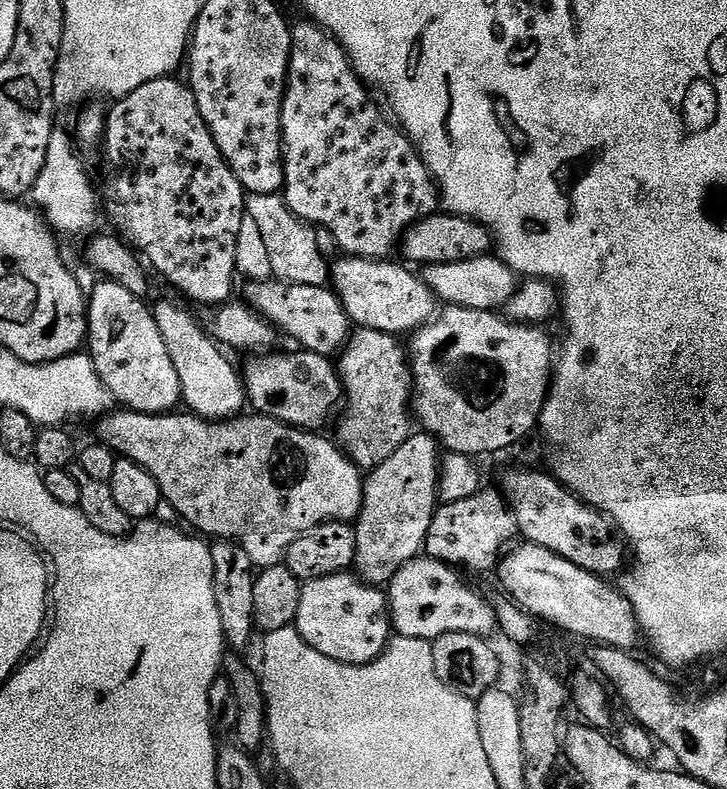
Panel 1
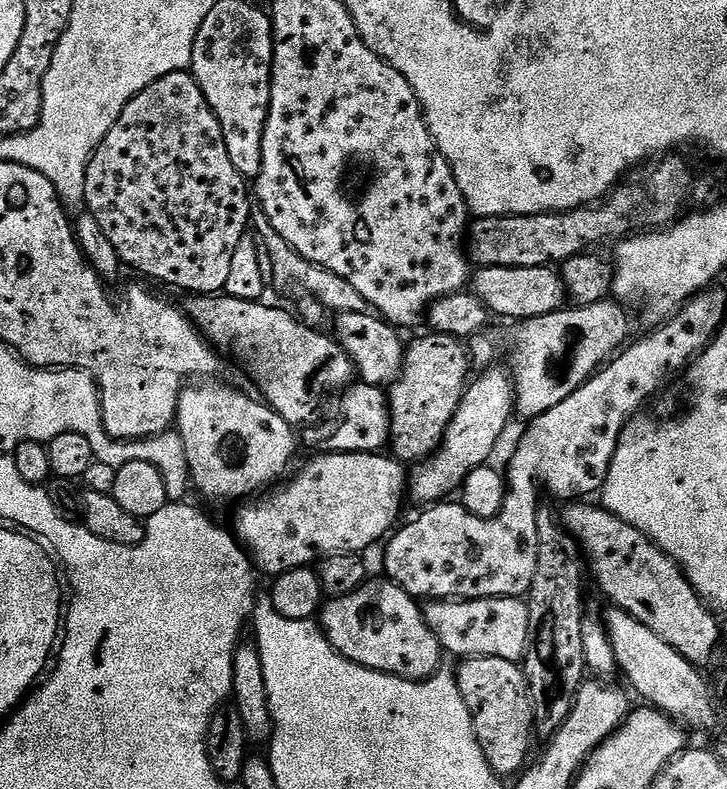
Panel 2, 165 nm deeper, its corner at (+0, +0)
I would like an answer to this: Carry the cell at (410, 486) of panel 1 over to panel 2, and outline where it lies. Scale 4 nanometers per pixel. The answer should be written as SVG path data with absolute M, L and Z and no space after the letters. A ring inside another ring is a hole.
M489 367L482 376L473 379L464 390L464 397L450 422L450 426L444 435L444 441L440 447L428 457L427 460L419 461L415 465L416 469L410 472L410 496L420 503L420 506L431 506L443 501L452 491L463 489L464 480L478 466L489 463L493 458L492 451L496 448L496 443L504 436L504 431L508 428L508 419L514 416L514 405L516 403L516 389L513 377L504 368Z

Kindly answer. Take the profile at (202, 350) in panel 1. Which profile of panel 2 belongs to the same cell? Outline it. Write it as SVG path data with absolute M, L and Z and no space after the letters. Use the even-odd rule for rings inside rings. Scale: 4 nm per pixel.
M212 384L209 388L185 387L181 391L174 428L182 438L182 446L186 446L187 475L192 475L193 486L208 500L240 502L255 497L279 485L293 471L292 459L296 456L296 444L298 448L297 429L286 423L267 403L253 396L247 396L236 388L223 388L220 384Z

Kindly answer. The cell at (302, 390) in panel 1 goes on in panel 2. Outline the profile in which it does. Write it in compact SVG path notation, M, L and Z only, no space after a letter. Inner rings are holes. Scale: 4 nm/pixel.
M353 382L348 385L344 396L344 408L348 411L348 420L332 420L325 428L308 426L302 432L302 444L308 448L316 448L317 453L325 452L374 452L379 453L387 449L390 444L392 434L392 419L388 413L388 397L383 387L375 384L365 384L363 382Z

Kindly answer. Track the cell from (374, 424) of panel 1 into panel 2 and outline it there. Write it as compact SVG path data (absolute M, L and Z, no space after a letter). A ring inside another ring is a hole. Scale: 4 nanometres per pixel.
M432 330L429 333L429 336L420 336L407 345L404 371L386 392L392 419L390 452L401 462L427 460L440 447L470 383L470 352L465 341L446 332Z

